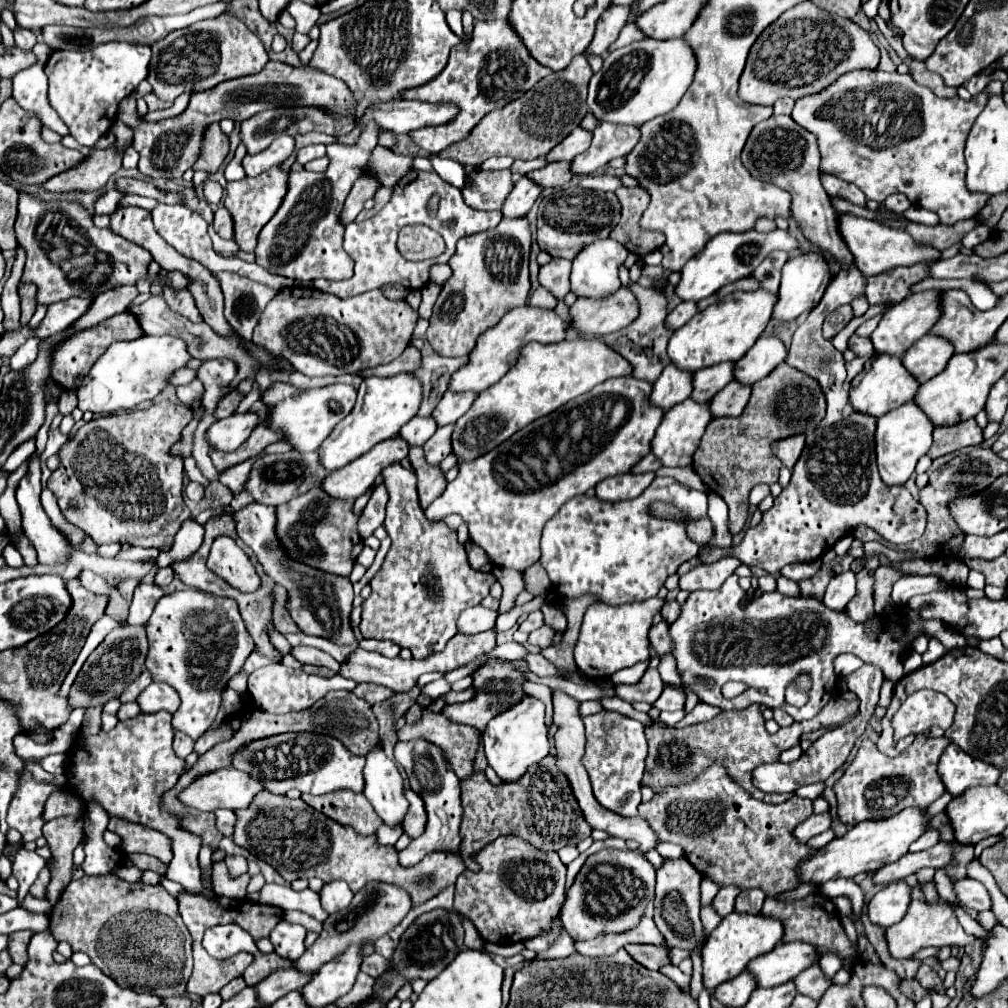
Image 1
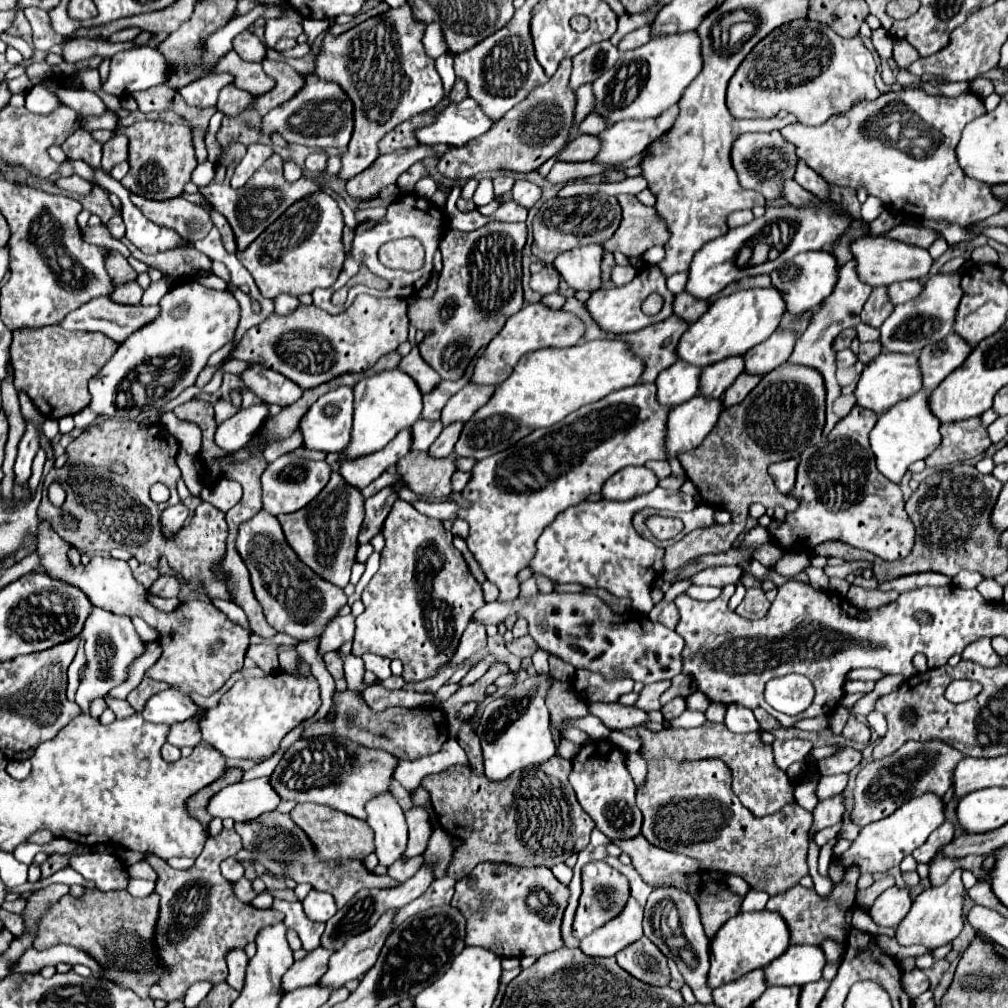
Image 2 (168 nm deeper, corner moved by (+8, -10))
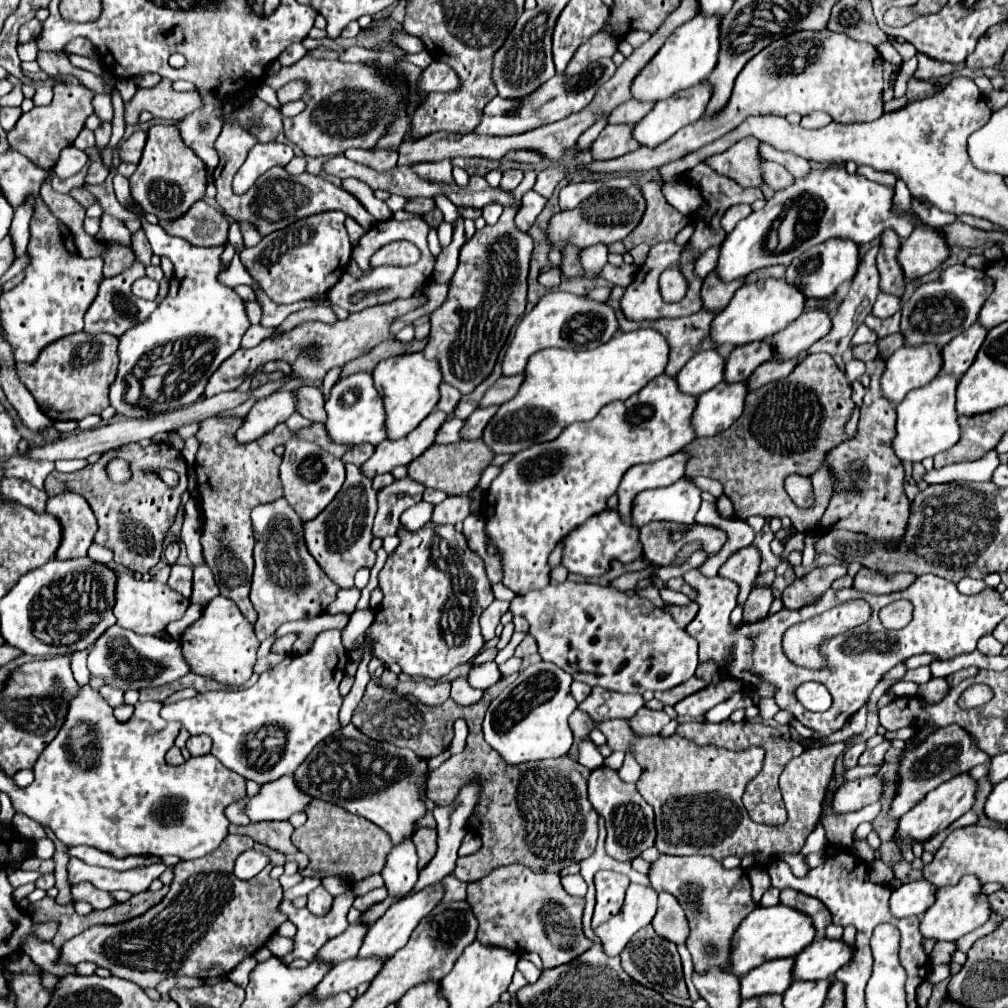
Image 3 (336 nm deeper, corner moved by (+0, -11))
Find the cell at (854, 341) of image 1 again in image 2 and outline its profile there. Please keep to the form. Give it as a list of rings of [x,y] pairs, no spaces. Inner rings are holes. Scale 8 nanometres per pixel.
[[[872,341],[872,343],[860,343],[860,361],[866,365],[870,363],[874,357],[878,357],[882,353],[882,345],[880,341]]]

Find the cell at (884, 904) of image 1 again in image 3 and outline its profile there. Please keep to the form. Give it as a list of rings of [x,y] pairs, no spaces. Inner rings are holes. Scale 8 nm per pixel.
[[[926,880],[906,882],[898,890],[892,892],[890,912],[896,918],[922,916],[928,910],[928,906],[934,902],[934,892],[936,892],[936,888]]]

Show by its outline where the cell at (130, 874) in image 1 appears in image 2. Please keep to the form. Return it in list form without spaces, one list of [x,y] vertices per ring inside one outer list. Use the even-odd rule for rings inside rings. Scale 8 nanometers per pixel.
[[[132,879],[128,885],[128,893],[134,897],[148,897],[154,891],[154,881],[140,881]]]

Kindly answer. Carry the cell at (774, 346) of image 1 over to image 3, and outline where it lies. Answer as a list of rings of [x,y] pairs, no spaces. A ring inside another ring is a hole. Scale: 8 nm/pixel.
[[[812,310],[798,316],[790,326],[774,334],[772,338],[772,358],[776,362],[784,362],[790,358],[804,356],[808,348],[828,334],[832,322],[824,310]]]

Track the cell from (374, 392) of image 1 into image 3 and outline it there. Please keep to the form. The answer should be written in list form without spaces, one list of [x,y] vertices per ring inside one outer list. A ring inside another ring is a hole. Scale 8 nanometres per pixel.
[[[422,352],[382,360],[374,368],[372,378],[378,394],[382,394],[382,400],[384,400],[384,410],[386,410],[384,430],[388,440],[398,440],[410,434],[436,408],[440,400],[438,384],[442,382],[442,374],[440,374],[438,362],[426,360]]]

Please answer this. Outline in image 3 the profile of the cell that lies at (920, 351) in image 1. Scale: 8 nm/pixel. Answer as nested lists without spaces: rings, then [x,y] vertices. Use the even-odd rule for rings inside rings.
[[[972,324],[968,330],[958,334],[952,342],[948,342],[940,352],[942,354],[942,372],[960,378],[974,362],[976,352],[980,350],[986,334],[988,332],[980,324]]]

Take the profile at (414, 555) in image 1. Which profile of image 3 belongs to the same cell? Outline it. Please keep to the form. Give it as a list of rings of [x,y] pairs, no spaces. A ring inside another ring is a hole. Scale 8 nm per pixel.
[[[428,522],[428,526],[416,532],[402,530],[400,526],[398,538],[400,538],[400,544],[388,556],[386,566],[378,574],[378,586],[384,598],[376,610],[376,618],[372,626],[364,634],[364,642],[358,646],[358,650],[350,652],[346,674],[350,676],[356,674],[358,662],[362,660],[364,650],[368,646],[372,656],[376,656],[384,664],[392,664],[392,662],[400,664],[402,672],[412,678],[440,680],[458,664],[470,662],[484,646],[478,618],[482,610],[486,610],[490,602],[494,600],[492,586],[486,578],[482,558],[478,558],[466,546],[466,542],[462,540],[462,534],[458,534],[454,526],[434,526],[432,522]]]

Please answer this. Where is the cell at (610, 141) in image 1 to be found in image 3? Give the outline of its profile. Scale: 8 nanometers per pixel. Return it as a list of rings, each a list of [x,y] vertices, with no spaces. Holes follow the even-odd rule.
[[[702,82],[702,86],[694,86],[690,90],[682,90],[682,94],[676,94],[666,102],[658,102],[642,120],[634,124],[632,134],[642,146],[656,148],[670,136],[674,136],[680,128],[700,120],[708,100],[708,82]]]

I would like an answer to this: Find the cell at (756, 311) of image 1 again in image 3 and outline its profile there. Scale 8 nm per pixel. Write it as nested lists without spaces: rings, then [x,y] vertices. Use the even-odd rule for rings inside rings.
[[[784,278],[782,280],[760,280],[750,286],[742,286],[736,290],[734,298],[730,304],[716,314],[712,322],[712,338],[716,348],[722,344],[732,344],[732,346],[744,346],[750,342],[762,342],[762,340],[772,340],[776,332],[786,328],[792,320],[796,320],[802,314],[804,308],[804,294],[788,284]]]

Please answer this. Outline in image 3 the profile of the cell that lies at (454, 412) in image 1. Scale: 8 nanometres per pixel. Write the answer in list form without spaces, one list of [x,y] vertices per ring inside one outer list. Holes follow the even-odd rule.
[[[522,374],[518,376],[500,376],[482,396],[478,406],[500,406],[504,402],[508,402],[510,398],[516,396],[520,384],[522,384]]]

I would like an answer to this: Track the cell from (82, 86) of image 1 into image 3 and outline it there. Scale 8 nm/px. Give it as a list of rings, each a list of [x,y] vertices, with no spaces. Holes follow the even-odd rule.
[[[38,86],[38,88],[36,88],[36,94],[34,94],[34,98],[32,98],[32,102],[34,102],[36,106],[46,106],[46,104],[50,104],[50,100],[52,100],[50,88],[48,88],[48,86]]]

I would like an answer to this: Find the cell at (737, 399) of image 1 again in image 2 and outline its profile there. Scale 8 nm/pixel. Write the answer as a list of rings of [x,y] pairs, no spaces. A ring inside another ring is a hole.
[[[742,373],[728,389],[726,389],[726,393],[724,393],[724,397],[722,397],[722,403],[724,403],[724,407],[730,407],[730,405],[736,405],[736,403],[740,403],[758,383],[760,383],[760,379],[762,379],[764,375],[752,375],[752,373]]]

